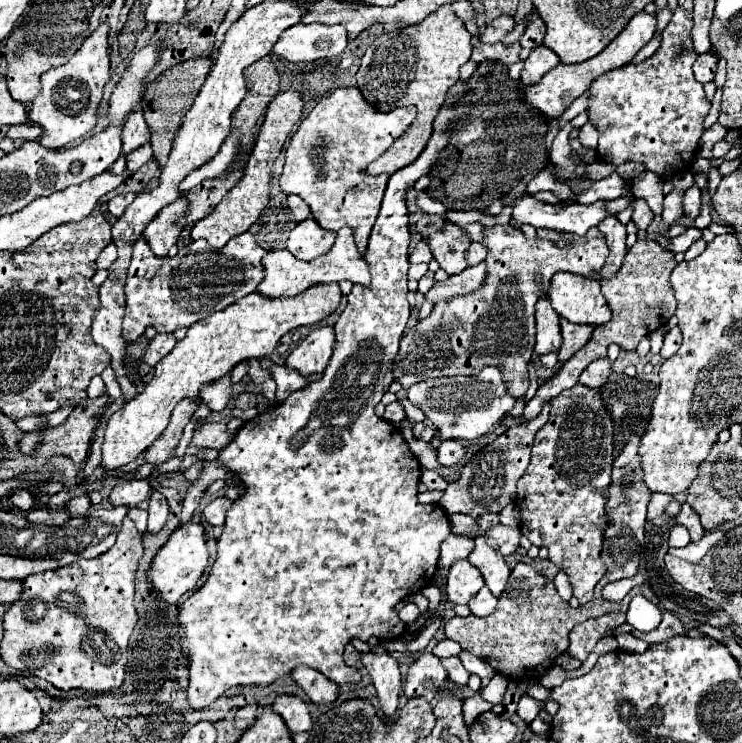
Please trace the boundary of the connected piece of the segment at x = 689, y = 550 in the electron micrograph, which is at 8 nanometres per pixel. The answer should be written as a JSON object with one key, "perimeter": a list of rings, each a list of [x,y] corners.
{"perimeter":[[[725,530],[707,532],[701,540],[689,542],[689,544],[683,548],[669,548],[668,553],[687,560],[687,562],[699,562],[699,560],[711,550],[711,546],[717,544],[723,536],[725,536]]]}

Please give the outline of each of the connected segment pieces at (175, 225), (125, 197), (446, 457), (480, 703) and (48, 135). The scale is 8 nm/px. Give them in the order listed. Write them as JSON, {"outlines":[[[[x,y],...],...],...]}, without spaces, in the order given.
{"outlines":[[[[181,196],[177,202],[161,210],[161,214],[157,214],[157,218],[153,218],[153,222],[149,222],[149,226],[145,228],[145,238],[157,256],[167,256],[167,250],[177,242],[183,230],[183,224],[179,224],[177,220],[185,216],[187,208],[189,200]]],[[[133,192],[119,194],[119,196],[111,198],[111,200],[109,200],[109,212],[111,212],[113,216],[117,216],[117,218],[119,218],[119,216],[125,212],[125,208],[133,202],[133,198],[135,198],[135,194],[133,194]]],[[[445,440],[439,446],[439,462],[443,466],[459,464],[465,456],[467,456],[467,448],[461,442],[457,442],[457,440]]],[[[475,692],[473,696],[469,696],[469,698],[463,700],[463,716],[465,716],[467,724],[471,724],[479,714],[483,714],[487,710],[491,710],[491,704],[483,700],[481,692]]],[[[99,24],[97,30],[85,38],[81,48],[73,58],[57,68],[47,70],[41,76],[43,90],[33,100],[29,116],[35,124],[43,128],[39,144],[45,148],[61,148],[81,136],[85,136],[95,126],[97,104],[103,98],[103,86],[109,80],[109,26]]]]}

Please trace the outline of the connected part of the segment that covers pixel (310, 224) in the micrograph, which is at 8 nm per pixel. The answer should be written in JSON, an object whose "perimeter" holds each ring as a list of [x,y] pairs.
{"perimeter":[[[307,218],[291,230],[287,238],[287,250],[301,260],[313,260],[331,250],[335,236],[335,232],[321,230],[313,218]]]}

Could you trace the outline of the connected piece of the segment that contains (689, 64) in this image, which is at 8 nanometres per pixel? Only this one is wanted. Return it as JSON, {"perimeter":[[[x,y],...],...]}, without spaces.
{"perimeter":[[[677,8],[671,22],[661,34],[663,42],[659,50],[651,58],[643,60],[641,64],[627,64],[615,68],[599,76],[597,82],[591,86],[591,98],[587,110],[589,110],[589,118],[595,122],[599,130],[599,146],[597,146],[599,160],[611,162],[615,166],[627,160],[643,162],[645,168],[655,172],[657,176],[665,172],[665,164],[673,164],[677,172],[691,168],[693,156],[697,152],[697,142],[703,134],[703,120],[711,108],[711,102],[703,92],[703,84],[695,80],[691,70],[697,58],[697,54],[693,52],[691,26],[693,26],[693,14]]]}

